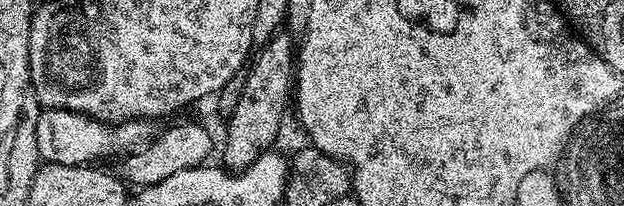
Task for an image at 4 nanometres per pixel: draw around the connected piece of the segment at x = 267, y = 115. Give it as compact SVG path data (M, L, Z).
M280 31L266 43L258 46L242 78L243 86L237 99L237 107L233 107L233 111L226 118L227 146L223 149L222 164L228 170L248 169L263 153L274 146L271 144L279 137L279 128L283 125L283 112L289 109L297 72L297 45L296 42L291 42L291 38L293 37L290 32Z

